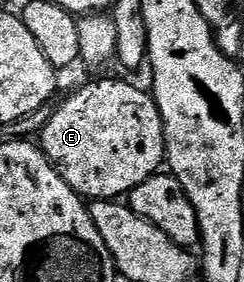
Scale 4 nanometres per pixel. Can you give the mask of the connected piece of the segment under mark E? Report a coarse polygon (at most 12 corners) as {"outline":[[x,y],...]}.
{"outline":[[79,89],[41,131],[84,199],[119,199],[165,161],[154,96]]}

